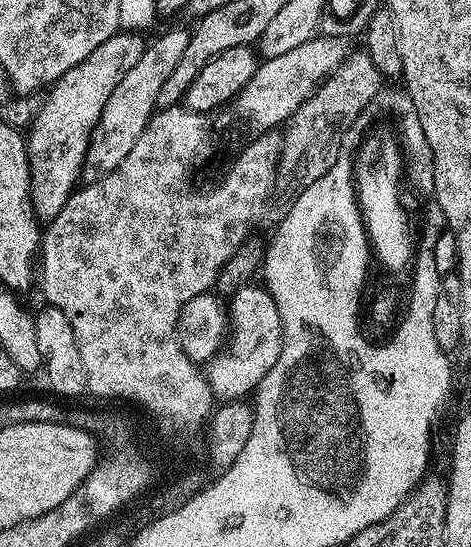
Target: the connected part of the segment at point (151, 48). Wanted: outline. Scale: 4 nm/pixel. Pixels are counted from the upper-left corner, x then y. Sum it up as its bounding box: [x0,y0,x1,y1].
[85,29,190,178]

